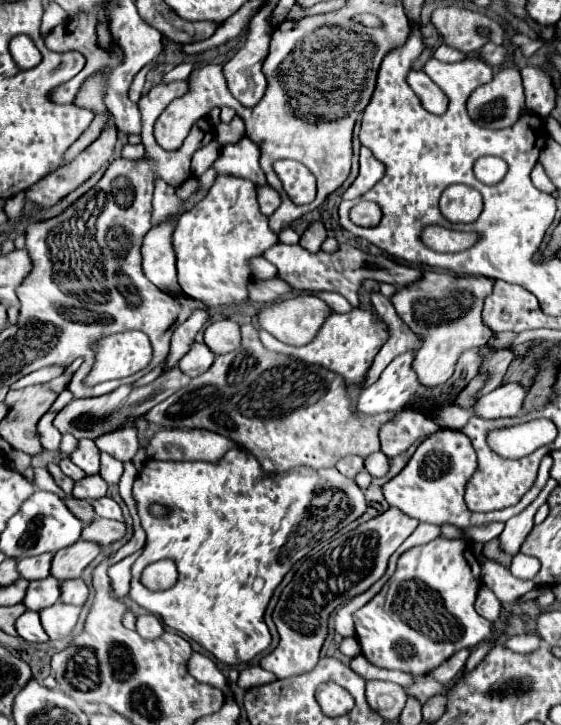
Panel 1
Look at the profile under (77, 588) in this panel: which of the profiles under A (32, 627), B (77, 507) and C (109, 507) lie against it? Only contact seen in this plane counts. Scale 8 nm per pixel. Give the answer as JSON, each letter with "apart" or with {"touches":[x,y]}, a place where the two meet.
{"A":"apart","B":"apart","C":"apart"}

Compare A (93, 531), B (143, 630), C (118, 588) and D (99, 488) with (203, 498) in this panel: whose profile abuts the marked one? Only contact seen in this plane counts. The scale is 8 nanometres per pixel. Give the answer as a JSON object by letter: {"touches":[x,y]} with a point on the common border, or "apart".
{"A":"apart","B":{"touches":[156,615]},"C":{"touches":[131,574]},"D":"apart"}

